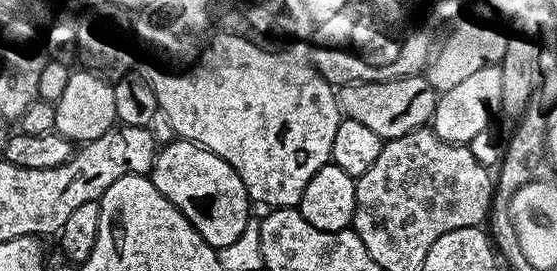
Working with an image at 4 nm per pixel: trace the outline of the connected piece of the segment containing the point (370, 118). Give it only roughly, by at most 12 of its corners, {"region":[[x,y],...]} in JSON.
{"region":[[426,76],[337,89],[339,112],[384,141],[424,128]]}

